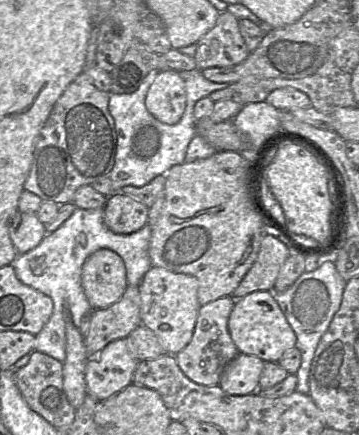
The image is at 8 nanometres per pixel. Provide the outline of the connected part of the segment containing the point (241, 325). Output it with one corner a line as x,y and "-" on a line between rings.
255,291
236,300
229,316
228,330
239,353
256,356
264,362
277,363
286,351
295,347
297,340
272,291

